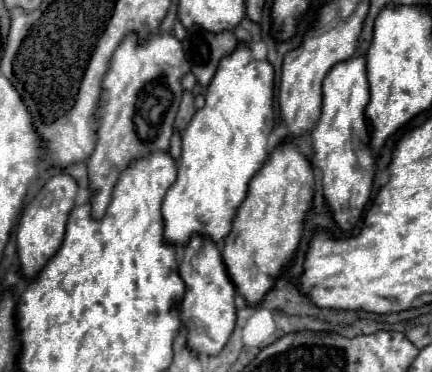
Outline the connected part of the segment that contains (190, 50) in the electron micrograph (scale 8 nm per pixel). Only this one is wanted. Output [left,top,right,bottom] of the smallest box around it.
[183,28,237,88]

